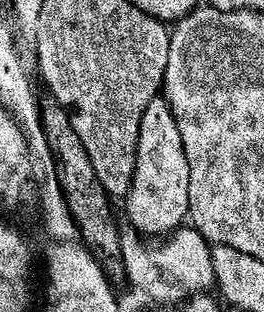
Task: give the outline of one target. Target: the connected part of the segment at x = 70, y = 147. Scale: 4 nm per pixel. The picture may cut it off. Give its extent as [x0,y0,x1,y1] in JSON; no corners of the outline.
[40,100,128,288]

